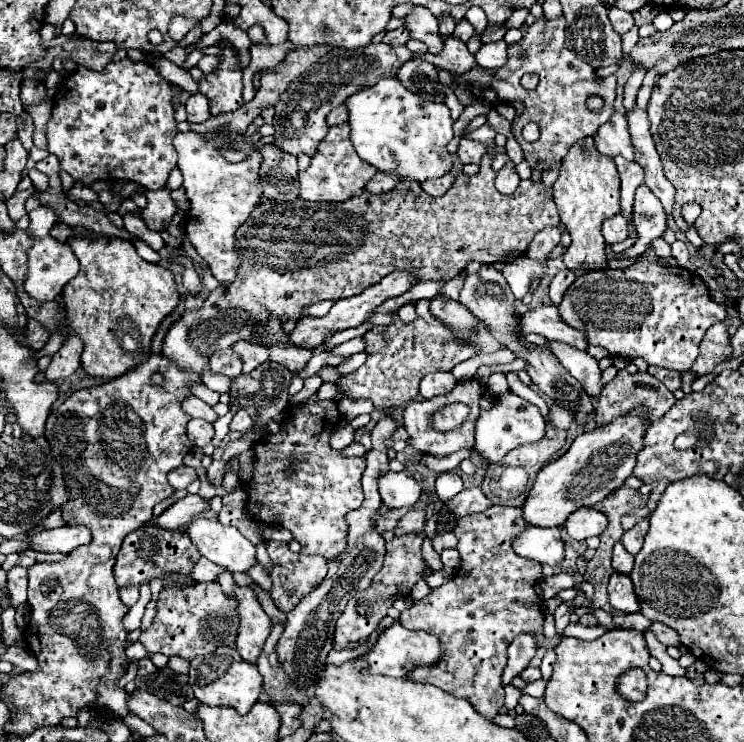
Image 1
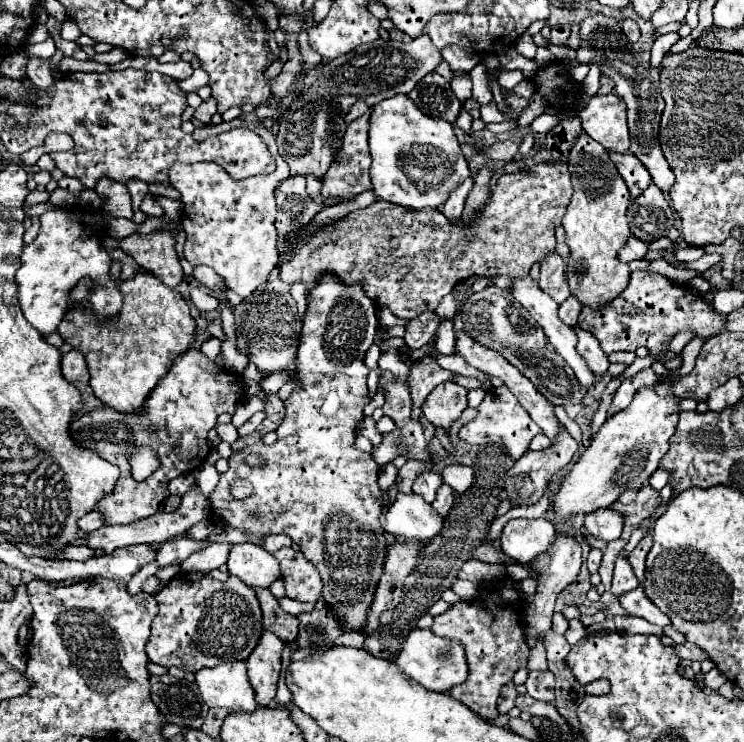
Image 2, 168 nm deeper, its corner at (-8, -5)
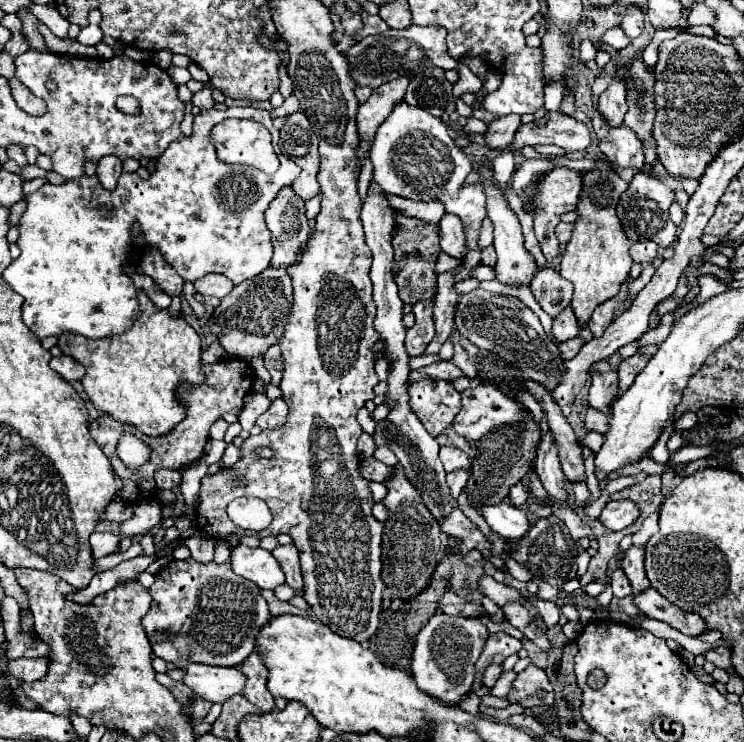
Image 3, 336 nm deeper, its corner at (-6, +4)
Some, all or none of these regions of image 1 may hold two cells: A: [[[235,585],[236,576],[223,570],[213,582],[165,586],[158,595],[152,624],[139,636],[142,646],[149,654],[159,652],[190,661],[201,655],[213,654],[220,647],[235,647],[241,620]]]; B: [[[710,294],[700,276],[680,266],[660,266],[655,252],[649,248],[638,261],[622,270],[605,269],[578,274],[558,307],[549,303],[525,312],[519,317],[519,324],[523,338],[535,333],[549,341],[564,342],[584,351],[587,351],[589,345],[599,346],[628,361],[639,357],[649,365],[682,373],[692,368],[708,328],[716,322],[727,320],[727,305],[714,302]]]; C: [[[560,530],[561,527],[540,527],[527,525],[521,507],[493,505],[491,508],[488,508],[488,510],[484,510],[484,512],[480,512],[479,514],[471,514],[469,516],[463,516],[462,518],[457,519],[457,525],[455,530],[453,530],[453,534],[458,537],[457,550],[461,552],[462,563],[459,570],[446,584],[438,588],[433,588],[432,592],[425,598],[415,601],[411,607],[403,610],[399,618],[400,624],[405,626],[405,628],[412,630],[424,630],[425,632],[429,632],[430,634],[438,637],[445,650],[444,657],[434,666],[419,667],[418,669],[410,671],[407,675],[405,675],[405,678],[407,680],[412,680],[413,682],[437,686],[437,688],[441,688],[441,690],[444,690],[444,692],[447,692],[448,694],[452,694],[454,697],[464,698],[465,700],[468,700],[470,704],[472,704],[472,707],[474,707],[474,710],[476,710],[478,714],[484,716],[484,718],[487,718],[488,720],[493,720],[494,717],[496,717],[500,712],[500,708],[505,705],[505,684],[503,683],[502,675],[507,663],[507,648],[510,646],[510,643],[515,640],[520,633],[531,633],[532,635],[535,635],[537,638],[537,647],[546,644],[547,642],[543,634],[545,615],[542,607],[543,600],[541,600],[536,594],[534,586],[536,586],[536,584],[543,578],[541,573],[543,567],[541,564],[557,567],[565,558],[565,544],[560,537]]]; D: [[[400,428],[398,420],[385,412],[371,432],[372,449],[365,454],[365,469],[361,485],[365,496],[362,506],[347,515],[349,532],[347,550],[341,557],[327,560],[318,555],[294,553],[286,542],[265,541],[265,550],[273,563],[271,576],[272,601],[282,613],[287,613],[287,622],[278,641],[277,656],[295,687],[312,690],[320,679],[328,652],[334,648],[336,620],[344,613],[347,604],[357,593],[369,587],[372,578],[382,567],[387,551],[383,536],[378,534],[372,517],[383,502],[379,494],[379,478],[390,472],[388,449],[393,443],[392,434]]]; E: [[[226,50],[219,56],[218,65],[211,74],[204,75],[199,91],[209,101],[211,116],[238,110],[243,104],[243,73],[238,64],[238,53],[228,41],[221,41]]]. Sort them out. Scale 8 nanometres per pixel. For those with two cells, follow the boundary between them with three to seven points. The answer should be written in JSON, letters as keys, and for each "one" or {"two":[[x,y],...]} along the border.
{"A":{"two":[[216,580],[229,595],[235,598]]},"B":{"two":[[558,307],[559,315],[570,325],[580,329],[586,335],[589,344]]},"C":{"two":[[526,524],[511,540],[511,548],[521,557],[527,557],[541,563]]},"D":{"two":[[327,560],[328,568],[322,581],[306,593],[292,609],[286,612]]},"E":"one"}

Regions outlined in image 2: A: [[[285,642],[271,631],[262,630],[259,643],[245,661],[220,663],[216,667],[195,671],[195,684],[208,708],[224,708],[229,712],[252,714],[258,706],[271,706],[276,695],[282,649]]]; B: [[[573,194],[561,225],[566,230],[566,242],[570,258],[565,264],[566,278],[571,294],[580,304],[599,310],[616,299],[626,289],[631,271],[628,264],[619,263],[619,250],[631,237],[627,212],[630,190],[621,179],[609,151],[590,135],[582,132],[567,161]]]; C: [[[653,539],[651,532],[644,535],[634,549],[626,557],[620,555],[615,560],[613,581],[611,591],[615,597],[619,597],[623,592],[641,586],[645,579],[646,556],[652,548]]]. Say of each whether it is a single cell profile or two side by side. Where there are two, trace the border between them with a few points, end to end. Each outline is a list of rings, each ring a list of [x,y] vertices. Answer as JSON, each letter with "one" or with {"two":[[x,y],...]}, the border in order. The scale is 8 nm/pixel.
{"A":{"two":[[245,661],[247,679],[254,691],[254,697],[258,705]]},"B":"one","C":{"two":[[627,558],[626,560],[641,584]]}}

